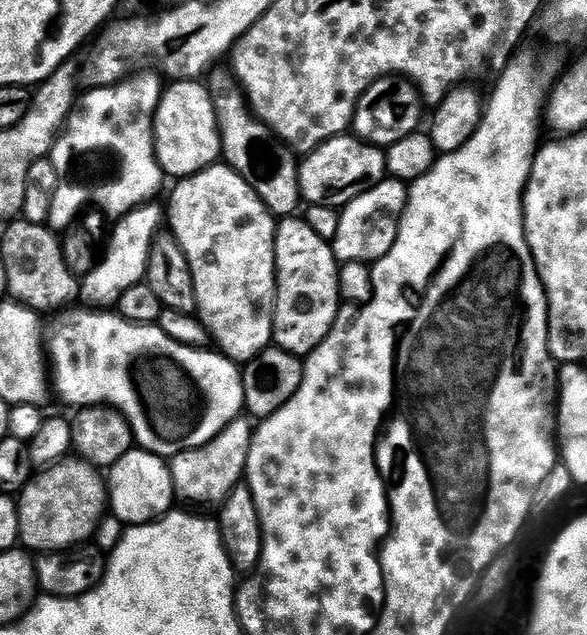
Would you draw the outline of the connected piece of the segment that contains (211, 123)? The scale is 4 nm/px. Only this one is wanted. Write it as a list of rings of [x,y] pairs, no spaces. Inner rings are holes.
[[[178,80],[172,83],[169,83],[167,87],[163,89],[162,95],[160,97],[160,105],[156,108],[156,118],[154,121],[154,139],[156,142],[156,161],[160,164],[161,169],[165,173],[168,172],[172,176],[176,176],[175,178],[183,178],[185,176],[193,176],[194,174],[198,174],[202,171],[203,168],[210,168],[213,164],[217,163],[221,159],[222,149],[220,146],[220,128],[216,124],[216,111],[214,110],[214,106],[212,105],[212,93],[209,91],[207,87],[203,88],[203,83],[194,81],[194,80]]]

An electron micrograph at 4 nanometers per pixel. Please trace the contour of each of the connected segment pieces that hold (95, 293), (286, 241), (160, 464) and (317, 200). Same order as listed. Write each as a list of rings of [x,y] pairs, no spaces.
[[[156,202],[145,203],[141,207],[132,209],[127,216],[123,217],[117,223],[120,225],[112,232],[108,253],[105,256],[103,253],[102,259],[96,267],[83,277],[78,293],[79,299],[85,305],[97,310],[119,305],[122,294],[126,294],[126,290],[130,290],[130,286],[141,283],[147,277],[148,257],[152,255],[154,237],[161,231],[161,229],[159,230],[160,223],[163,225],[165,220],[165,209],[161,205],[159,208]]]
[[[284,218],[277,223],[274,250],[276,251],[276,321],[272,339],[275,347],[292,352],[298,357],[307,358],[328,337],[336,321],[336,315],[342,310],[338,286],[340,264],[332,252],[331,243],[318,238],[318,234],[310,230],[308,221],[304,218]]]
[[[133,448],[119,459],[108,472],[110,485],[110,510],[125,524],[148,524],[167,515],[175,499],[172,474],[161,456],[141,448]]]
[[[345,134],[330,138],[322,146],[315,148],[313,152],[307,153],[299,161],[298,167],[300,170],[300,195],[305,205],[317,204],[342,210],[347,204],[354,202],[354,198],[366,194],[366,190],[370,190],[384,181],[388,176],[388,157],[383,147],[368,144],[355,135]]]

